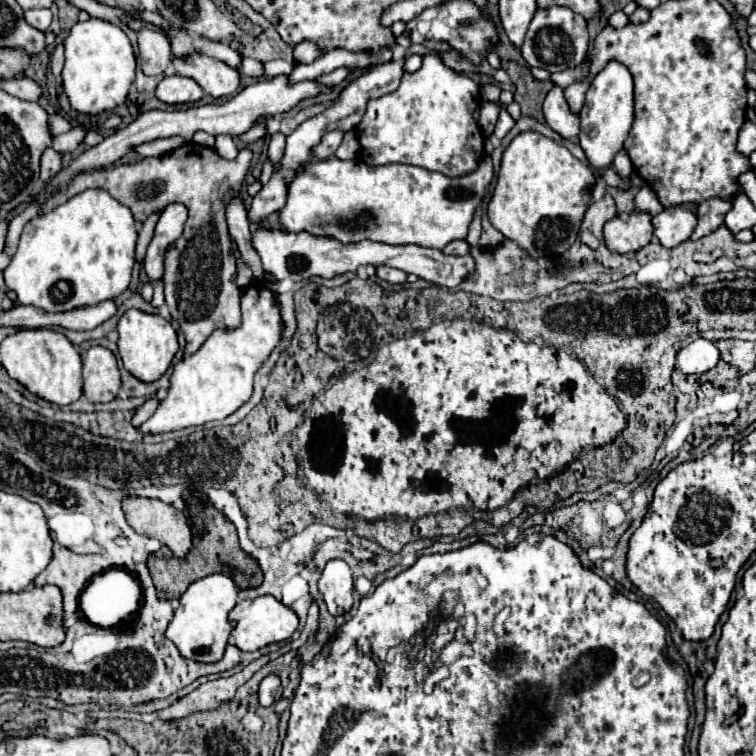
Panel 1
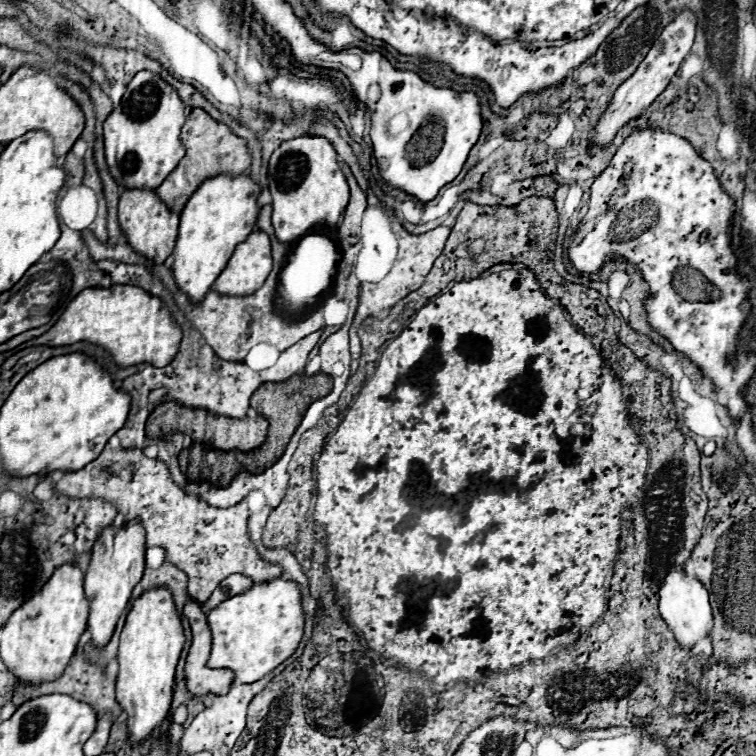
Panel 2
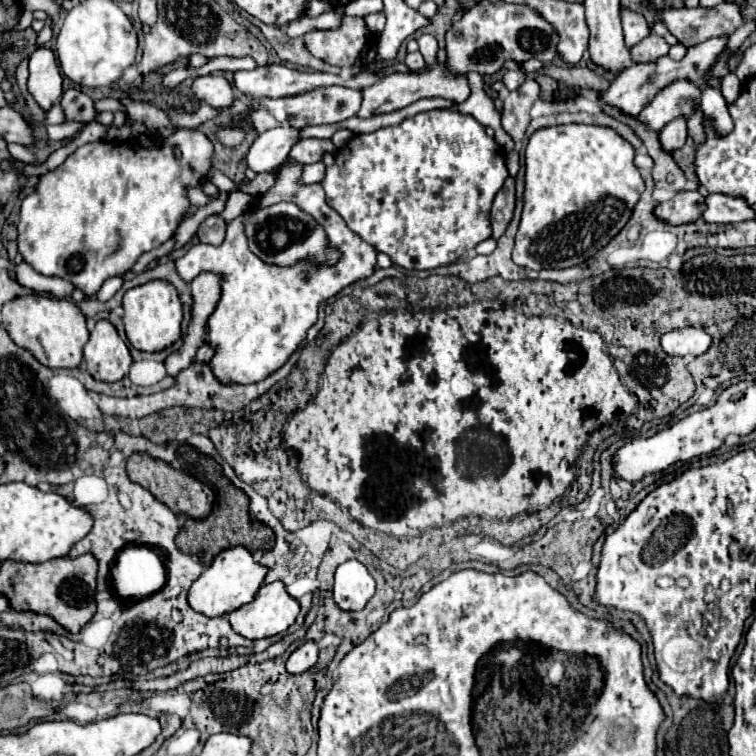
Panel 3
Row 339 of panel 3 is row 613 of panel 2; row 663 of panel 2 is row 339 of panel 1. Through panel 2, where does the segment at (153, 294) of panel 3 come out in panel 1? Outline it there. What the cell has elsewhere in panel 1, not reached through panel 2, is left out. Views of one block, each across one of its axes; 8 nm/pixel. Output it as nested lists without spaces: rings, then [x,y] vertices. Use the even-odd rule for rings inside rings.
[[[130,308],[118,322],[118,334],[118,352],[122,356],[124,368],[142,382],[158,380],[168,370],[174,354],[178,352],[178,336],[174,326],[158,314],[146,314],[142,310]]]

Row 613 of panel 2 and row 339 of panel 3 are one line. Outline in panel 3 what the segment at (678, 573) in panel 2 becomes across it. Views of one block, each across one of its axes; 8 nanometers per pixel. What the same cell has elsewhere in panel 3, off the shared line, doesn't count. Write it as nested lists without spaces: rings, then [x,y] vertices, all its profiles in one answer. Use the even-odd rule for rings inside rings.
[[[686,326],[666,332],[660,342],[668,356],[700,356],[710,348],[712,338],[702,328]]]

